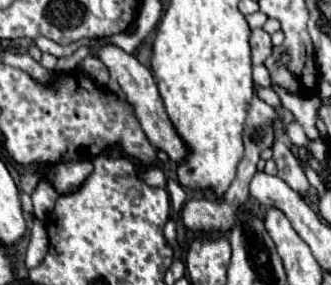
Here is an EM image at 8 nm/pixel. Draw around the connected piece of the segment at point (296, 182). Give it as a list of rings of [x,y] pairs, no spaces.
[[[278,140],[278,142],[274,142],[272,150],[274,150],[274,156],[272,158],[274,158],[276,166],[278,166],[276,176],[282,178],[282,180],[286,180],[288,186],[292,190],[296,190],[300,196],[306,196],[308,190],[310,190],[310,182],[308,182],[302,166],[294,158],[294,154],[290,152],[290,148],[284,142]]]

